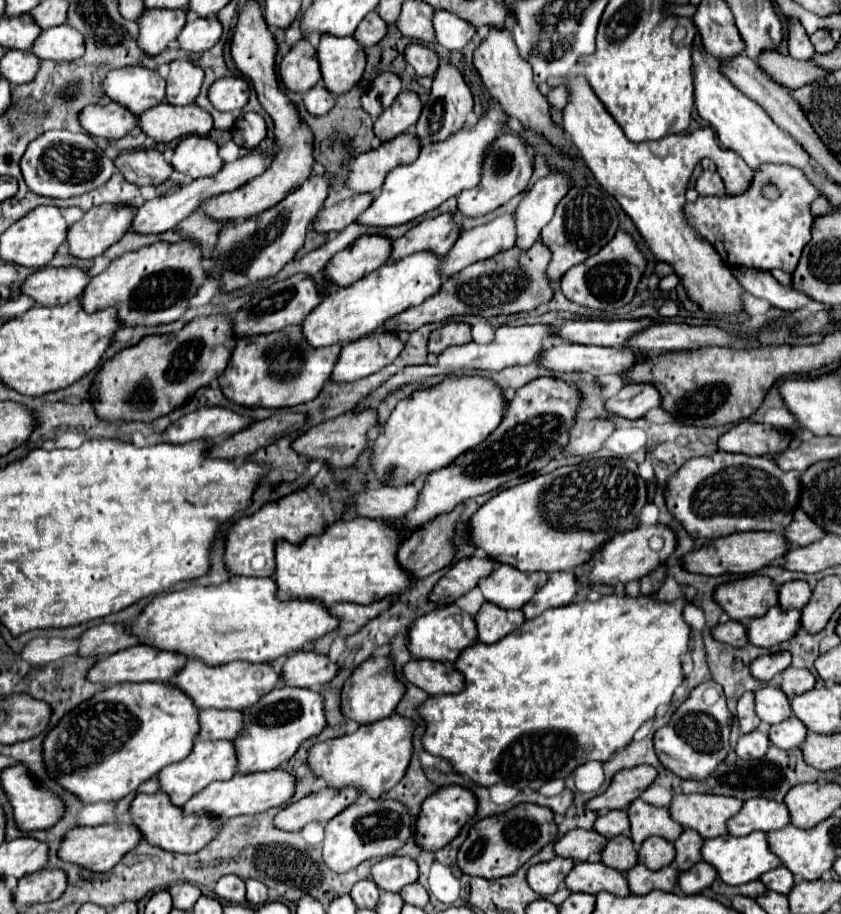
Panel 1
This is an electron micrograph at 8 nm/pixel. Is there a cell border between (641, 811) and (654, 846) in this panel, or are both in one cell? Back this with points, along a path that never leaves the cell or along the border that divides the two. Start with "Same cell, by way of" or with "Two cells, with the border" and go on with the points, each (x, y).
Two cells, with the border (637, 851), (640, 849), (642, 842), (650, 838), (650, 836), (661, 836), (662, 838), (665, 838), (666, 840), (669, 840), (670, 842), (674, 843)

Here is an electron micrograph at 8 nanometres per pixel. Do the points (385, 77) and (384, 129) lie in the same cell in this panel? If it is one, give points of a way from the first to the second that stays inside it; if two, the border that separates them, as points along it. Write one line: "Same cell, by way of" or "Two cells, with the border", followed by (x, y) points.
Two cells, with the border (374, 120), (394, 103), (394, 100), (403, 92), (405, 87)

